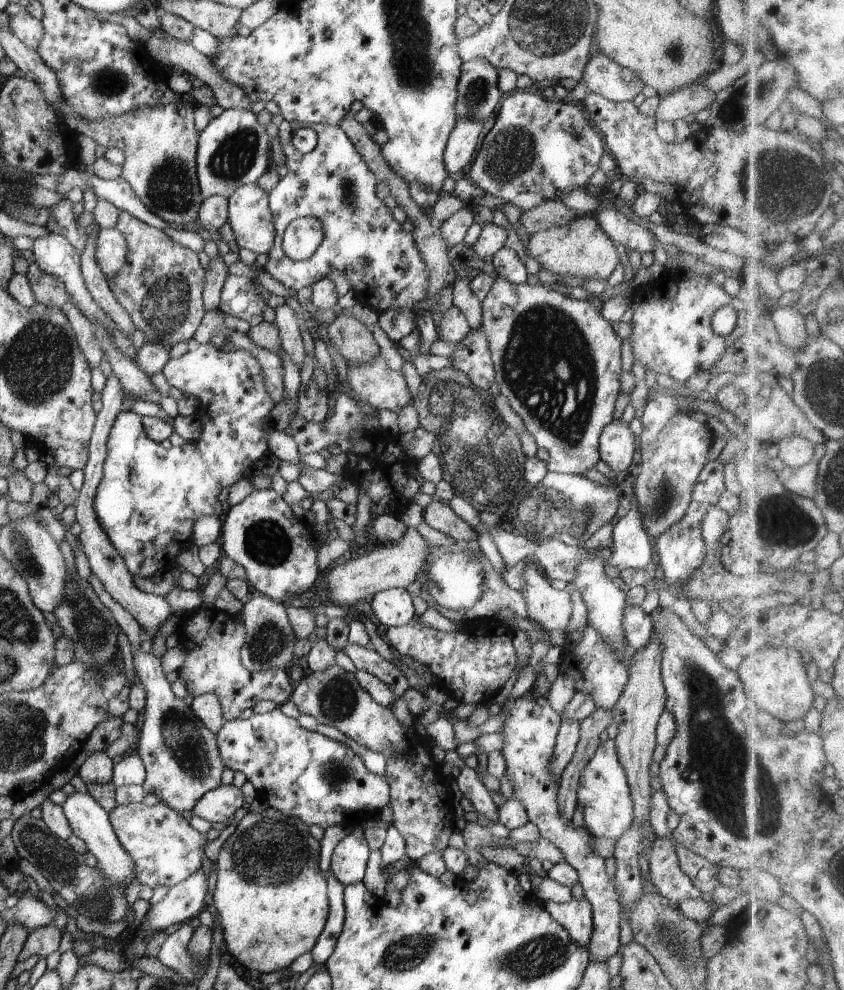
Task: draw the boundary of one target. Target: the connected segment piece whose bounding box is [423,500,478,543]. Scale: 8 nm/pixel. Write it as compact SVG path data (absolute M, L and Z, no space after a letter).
M433 500L424 509L423 522L430 528L434 528L442 535L454 538L457 542L461 543L470 540L477 540L478 533L470 528L462 518L460 518L453 510L441 500Z

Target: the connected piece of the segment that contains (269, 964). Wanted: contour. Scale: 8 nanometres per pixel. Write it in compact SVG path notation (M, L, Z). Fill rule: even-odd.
M268 807L267 810L263 812L254 812L245 815L242 820L239 821L234 833L224 842L220 852L218 852L218 860L216 860L217 882L216 888L214 888L214 894L212 894L212 910L217 915L218 920L220 920L226 948L228 948L229 953L237 961L236 965L240 966L242 969L258 971L264 974L276 972L276 970L286 970L298 956L308 953L314 948L318 937L322 934L322 930L324 930L324 925L328 918L328 913L330 912L327 878L325 878L325 874L318 866L320 841L310 835L308 828L309 826L304 824L303 820L292 818L292 816L286 816L286 814L274 810L272 807Z

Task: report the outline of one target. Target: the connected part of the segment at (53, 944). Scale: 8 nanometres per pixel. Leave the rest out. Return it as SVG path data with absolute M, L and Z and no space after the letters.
M54 924L32 930L32 932L29 932L22 952L19 954L19 960L26 960L26 958L32 956L32 954L36 954L36 956L40 958L50 956L52 952L58 950L62 934L63 932Z

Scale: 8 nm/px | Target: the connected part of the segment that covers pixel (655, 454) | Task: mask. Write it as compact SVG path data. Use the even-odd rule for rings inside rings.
M678 411L664 425L660 436L641 450L641 471L634 483L634 492L640 506L642 524L652 540L684 518L715 435L709 425Z

